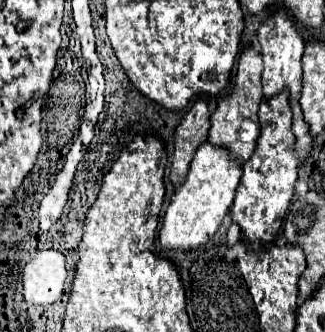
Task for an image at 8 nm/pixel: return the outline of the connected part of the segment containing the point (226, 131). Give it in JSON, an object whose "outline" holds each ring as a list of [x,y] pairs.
{"outline":[[[252,49],[244,51],[240,61],[238,61],[238,71],[236,71],[236,79],[234,79],[234,89],[232,93],[222,99],[222,103],[218,105],[218,109],[212,113],[212,127],[210,127],[210,135],[208,135],[208,141],[212,145],[218,145],[218,147],[224,147],[238,165],[244,165],[254,149],[256,149],[256,143],[250,143],[250,145],[234,145],[240,137],[238,137],[238,131],[240,131],[240,123],[244,119],[252,119],[252,121],[258,121],[258,101],[262,101],[262,83],[260,83],[260,77],[262,77],[262,59],[258,53],[254,53]]]}

